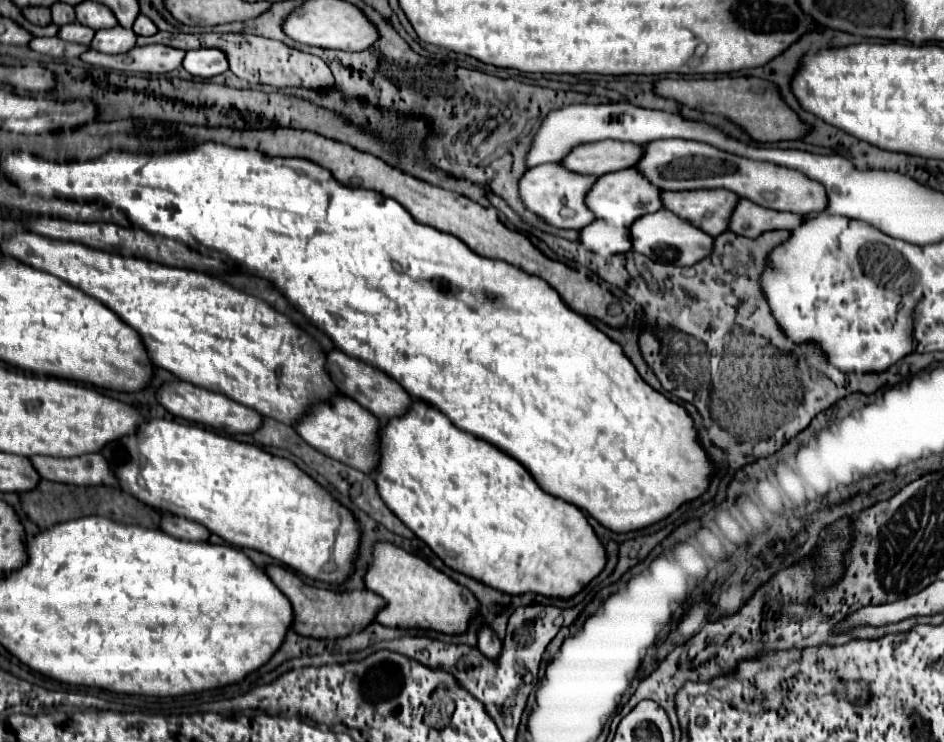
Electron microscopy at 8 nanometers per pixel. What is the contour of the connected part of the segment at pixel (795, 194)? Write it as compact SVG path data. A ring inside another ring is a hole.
M661 139L643 145L645 155L635 165L635 169L645 175L645 179L661 191L693 191L693 189L727 189L749 201L789 213L813 213L825 209L825 189L817 181L807 179L803 173L779 167L773 163L751 161L707 143L687 141L687 139Z

